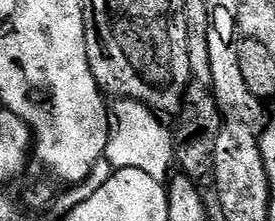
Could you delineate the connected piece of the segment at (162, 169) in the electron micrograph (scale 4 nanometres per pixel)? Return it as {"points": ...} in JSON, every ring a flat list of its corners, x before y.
{"points":[[116,98,108,106,108,111,110,134,104,158,106,162,109,161,110,168,139,169,162,183,166,182,170,176,169,169,171,165,173,167,177,149,170,131,159,121,160,116,149,106,125,98]]}

